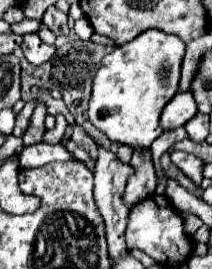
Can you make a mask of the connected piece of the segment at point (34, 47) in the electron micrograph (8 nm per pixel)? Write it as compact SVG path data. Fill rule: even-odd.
M32 33L32 35L24 35L22 51L24 51L24 57L32 65L42 65L42 63L46 63L54 55L56 45L46 45L46 43L40 41L40 37L36 33Z

